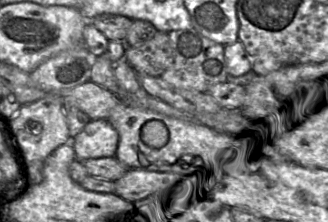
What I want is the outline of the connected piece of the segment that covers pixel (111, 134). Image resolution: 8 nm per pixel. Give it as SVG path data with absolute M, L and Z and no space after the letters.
M90 119L71 139L77 160L115 156L119 141L117 130L107 119Z

